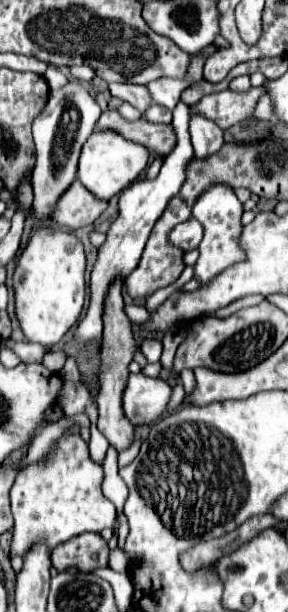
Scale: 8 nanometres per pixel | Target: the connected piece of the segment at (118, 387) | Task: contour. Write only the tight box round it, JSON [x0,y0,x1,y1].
[96,278,134,452]

